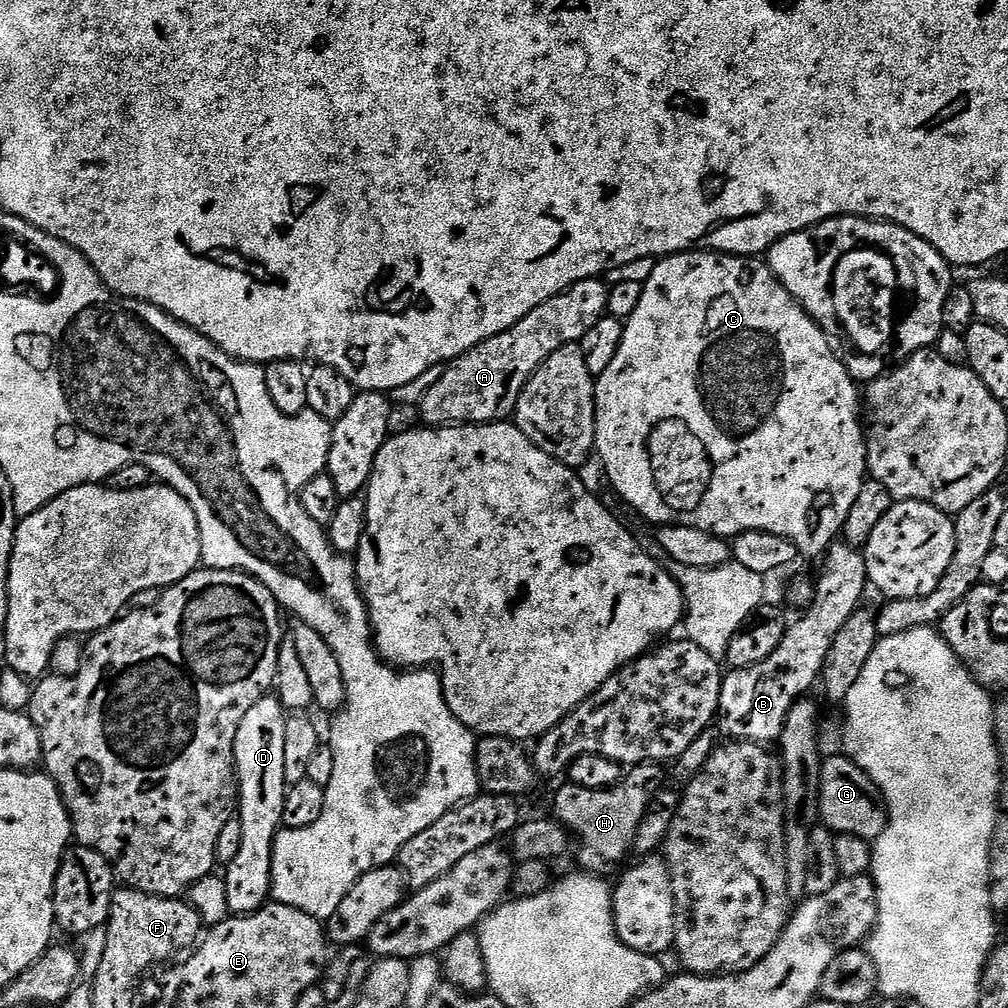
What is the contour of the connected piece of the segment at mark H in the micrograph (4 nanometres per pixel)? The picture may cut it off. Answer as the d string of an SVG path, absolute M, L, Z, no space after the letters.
M652 762L635 765L629 769L630 774L625 775L623 782L616 784L613 788L600 788L598 791L592 791L589 788L578 787L576 784L568 782L557 792L554 802L555 817L571 833L574 833L578 838L580 836L582 840L580 860L585 869L594 872L601 871L600 868L603 864L616 862L627 851L631 851L636 840L636 832L647 816L648 809L655 803L655 799L665 787L664 776L659 768L661 768L659 765Z

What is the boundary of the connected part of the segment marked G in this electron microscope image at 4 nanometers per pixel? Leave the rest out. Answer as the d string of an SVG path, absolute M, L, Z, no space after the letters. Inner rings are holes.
M847 755L828 756L821 766L819 823L833 834L845 832L874 842L888 829L888 813L875 782Z

